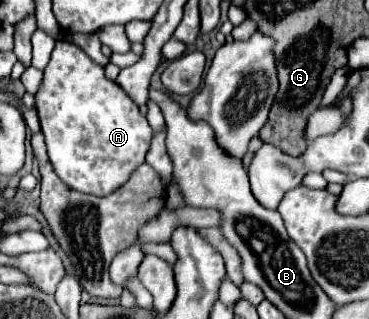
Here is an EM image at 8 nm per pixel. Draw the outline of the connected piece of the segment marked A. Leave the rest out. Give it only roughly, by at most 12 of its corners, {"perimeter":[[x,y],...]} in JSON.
{"perimeter":[[56,41],[36,111],[58,177],[106,197],[154,131]]}

